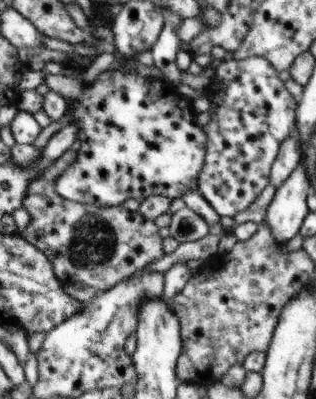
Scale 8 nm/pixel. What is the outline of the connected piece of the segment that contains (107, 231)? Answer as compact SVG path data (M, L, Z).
M69 149L53 165L49 165L35 181L31 181L22 202L22 208L29 213L31 223L18 234L49 258L56 278L64 286L82 283L93 287L98 293L105 292L113 285L117 285L119 281L124 281L127 277L132 277L138 270L143 270L149 263L161 259L165 255L162 249L164 239L159 235L159 228L156 227L156 224L145 219L139 211L127 211L123 205L96 207L94 204L81 204L57 195L55 177L59 171L69 167L69 163L75 159L77 159L77 152Z

